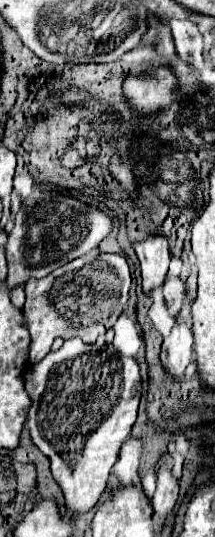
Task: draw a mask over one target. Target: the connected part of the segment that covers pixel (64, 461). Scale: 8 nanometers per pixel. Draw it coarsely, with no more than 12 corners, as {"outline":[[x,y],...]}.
{"outline":[[66,339],[28,369],[26,425],[70,515],[106,489],[138,361]]}

